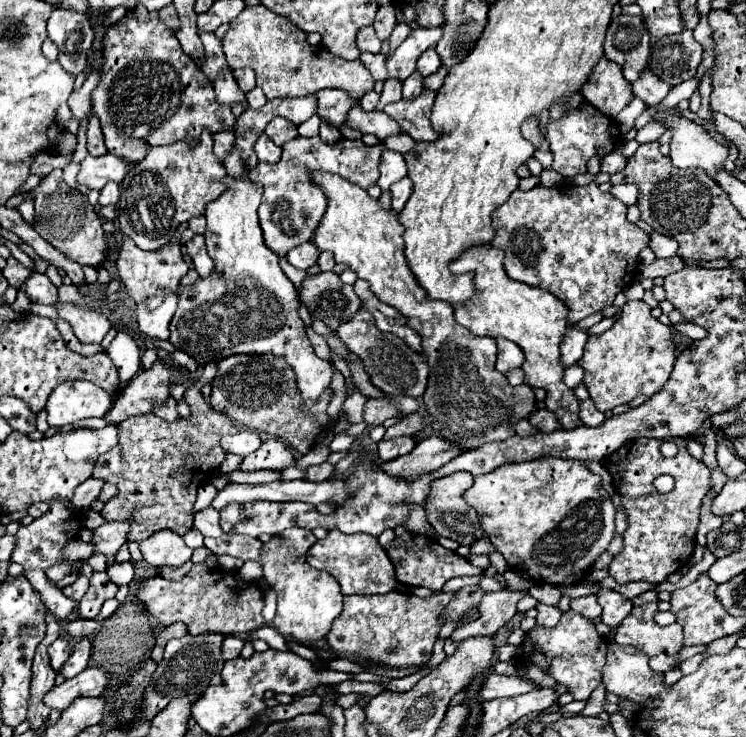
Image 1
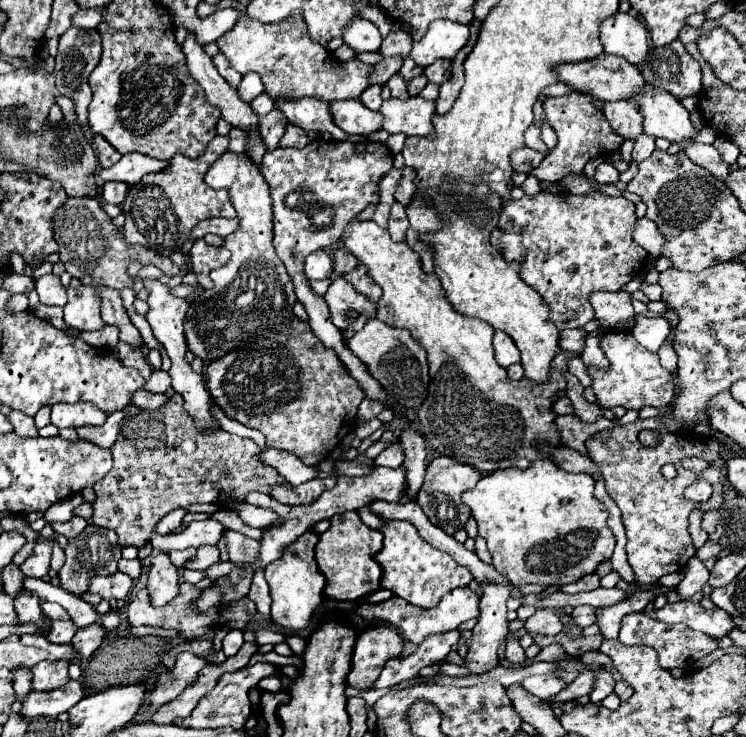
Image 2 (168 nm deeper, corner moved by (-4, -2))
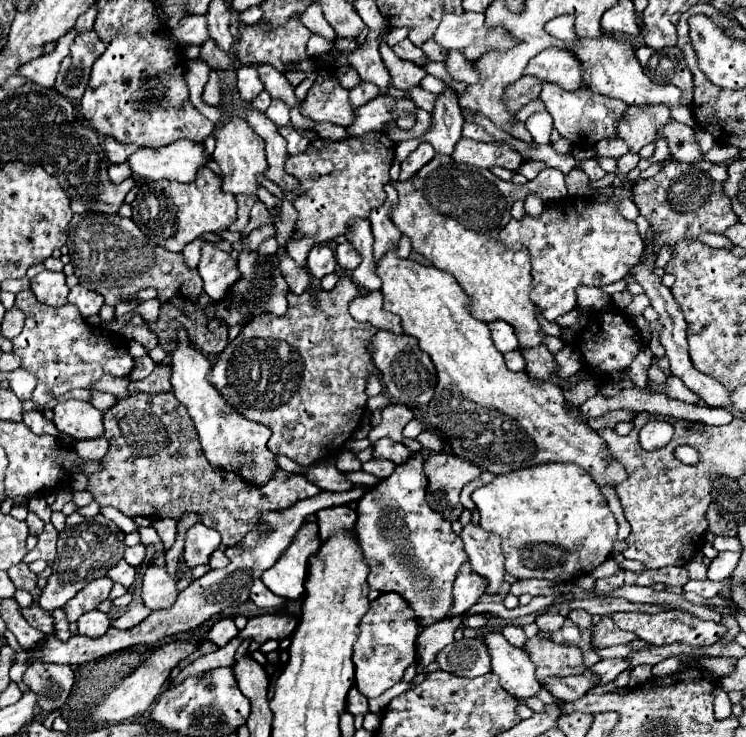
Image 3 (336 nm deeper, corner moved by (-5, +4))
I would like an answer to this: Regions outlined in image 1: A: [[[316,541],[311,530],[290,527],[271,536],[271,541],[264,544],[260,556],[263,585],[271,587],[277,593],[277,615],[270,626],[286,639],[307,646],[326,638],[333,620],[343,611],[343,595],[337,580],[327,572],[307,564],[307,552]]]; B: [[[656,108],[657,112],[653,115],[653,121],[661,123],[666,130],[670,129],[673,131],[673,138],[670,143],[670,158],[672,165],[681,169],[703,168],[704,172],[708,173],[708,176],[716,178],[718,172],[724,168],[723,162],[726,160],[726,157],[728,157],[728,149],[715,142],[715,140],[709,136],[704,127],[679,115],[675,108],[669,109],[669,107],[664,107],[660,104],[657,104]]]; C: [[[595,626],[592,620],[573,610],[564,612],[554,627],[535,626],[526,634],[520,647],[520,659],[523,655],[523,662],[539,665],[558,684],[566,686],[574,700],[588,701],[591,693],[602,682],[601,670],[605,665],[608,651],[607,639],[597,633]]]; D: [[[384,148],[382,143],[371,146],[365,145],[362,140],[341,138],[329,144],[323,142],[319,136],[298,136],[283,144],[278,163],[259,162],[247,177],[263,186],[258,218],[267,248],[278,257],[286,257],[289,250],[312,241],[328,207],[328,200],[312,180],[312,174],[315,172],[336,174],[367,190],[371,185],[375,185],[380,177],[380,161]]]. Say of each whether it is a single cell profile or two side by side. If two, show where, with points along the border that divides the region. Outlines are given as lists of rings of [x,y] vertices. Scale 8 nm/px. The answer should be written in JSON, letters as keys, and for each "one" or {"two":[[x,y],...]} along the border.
{"A":"one","B":"one","C":"one","D":"one"}

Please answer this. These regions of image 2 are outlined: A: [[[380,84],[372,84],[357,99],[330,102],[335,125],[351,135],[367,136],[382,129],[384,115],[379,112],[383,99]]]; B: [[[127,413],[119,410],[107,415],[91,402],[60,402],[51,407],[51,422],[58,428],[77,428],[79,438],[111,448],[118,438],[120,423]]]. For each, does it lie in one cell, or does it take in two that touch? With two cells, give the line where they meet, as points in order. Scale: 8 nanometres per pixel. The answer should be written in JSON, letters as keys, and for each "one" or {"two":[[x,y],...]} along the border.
{"A":{"two":[[359,98],[365,106],[378,112]]},"B":{"two":[[108,415],[102,423],[82,425],[77,428]]}}

